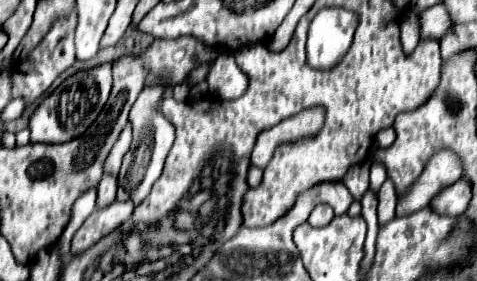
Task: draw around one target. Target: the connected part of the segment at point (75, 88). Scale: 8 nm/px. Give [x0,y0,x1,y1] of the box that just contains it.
[30,65,112,143]

